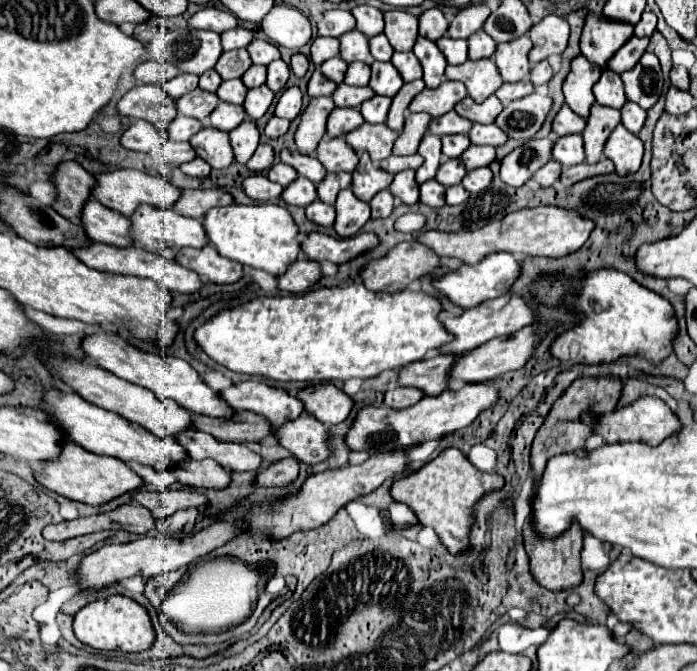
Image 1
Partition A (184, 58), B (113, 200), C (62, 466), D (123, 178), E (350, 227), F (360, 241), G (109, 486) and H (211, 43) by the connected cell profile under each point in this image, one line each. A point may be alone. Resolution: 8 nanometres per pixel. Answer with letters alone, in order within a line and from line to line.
A H
B D
C G
E
F

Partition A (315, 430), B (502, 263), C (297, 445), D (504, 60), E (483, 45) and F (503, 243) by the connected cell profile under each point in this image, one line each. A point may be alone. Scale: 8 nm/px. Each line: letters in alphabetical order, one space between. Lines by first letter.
A C
B
D
E
F

